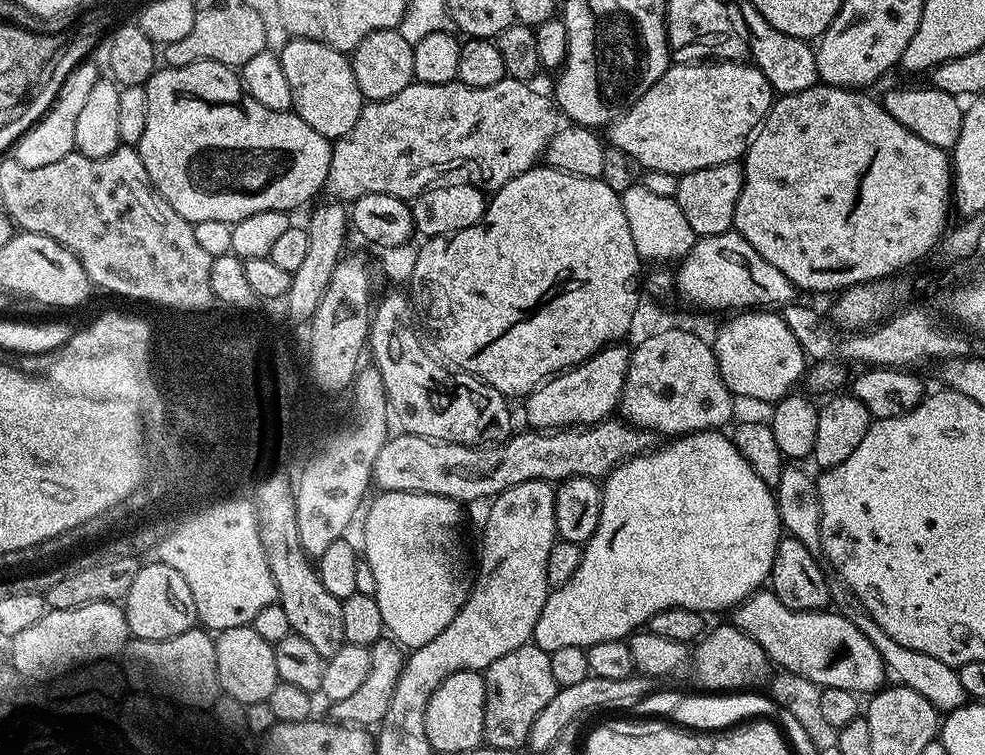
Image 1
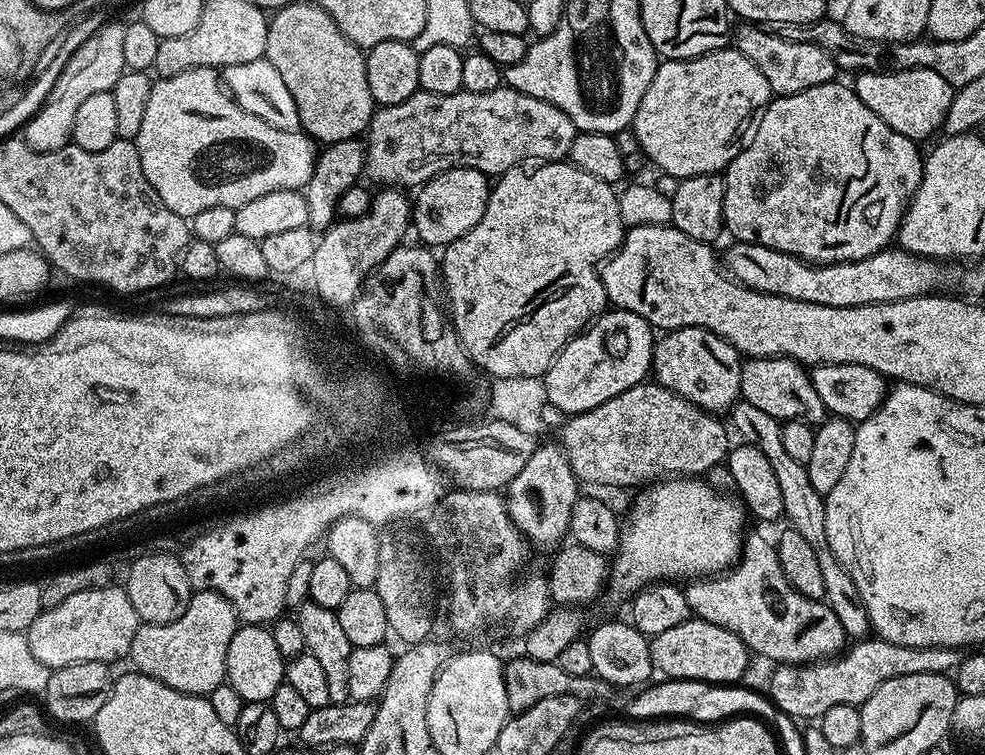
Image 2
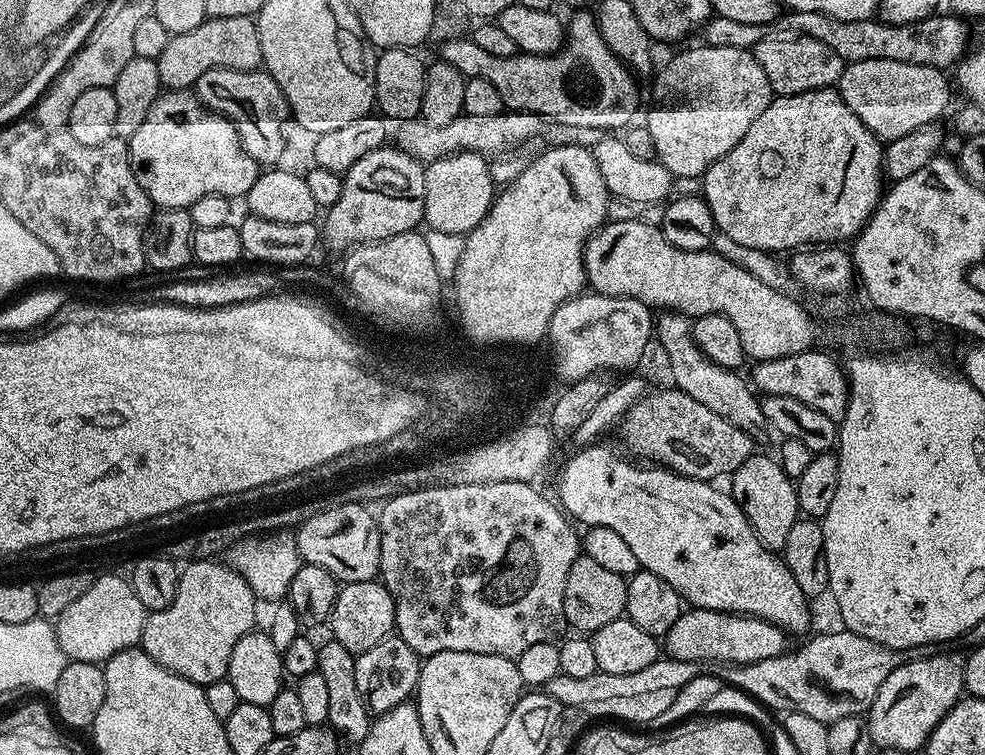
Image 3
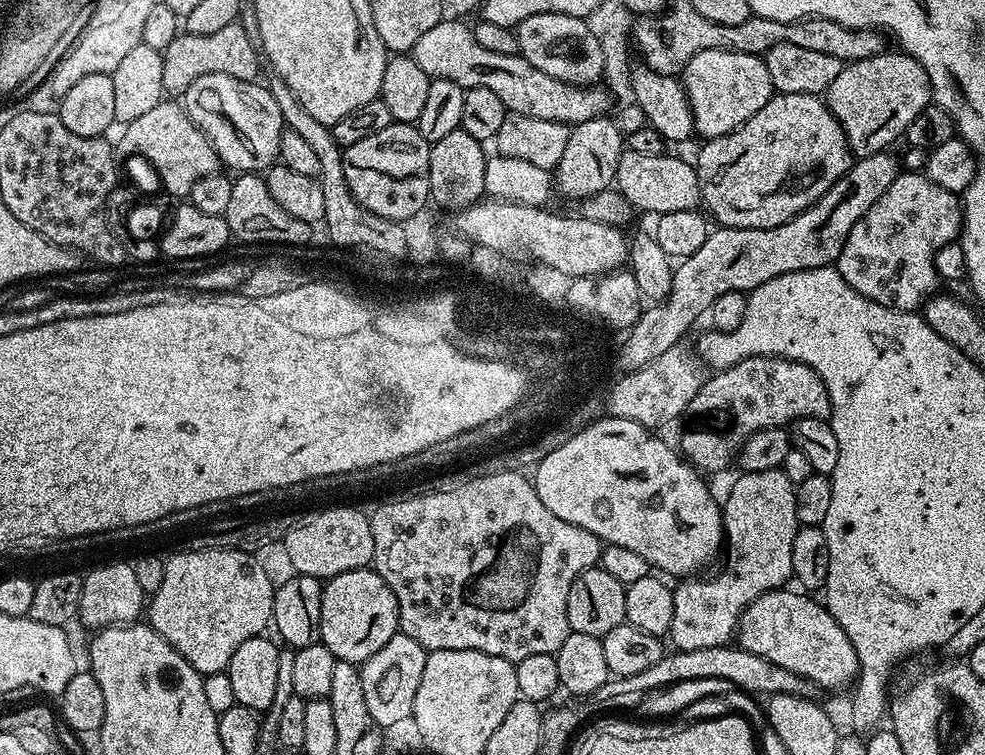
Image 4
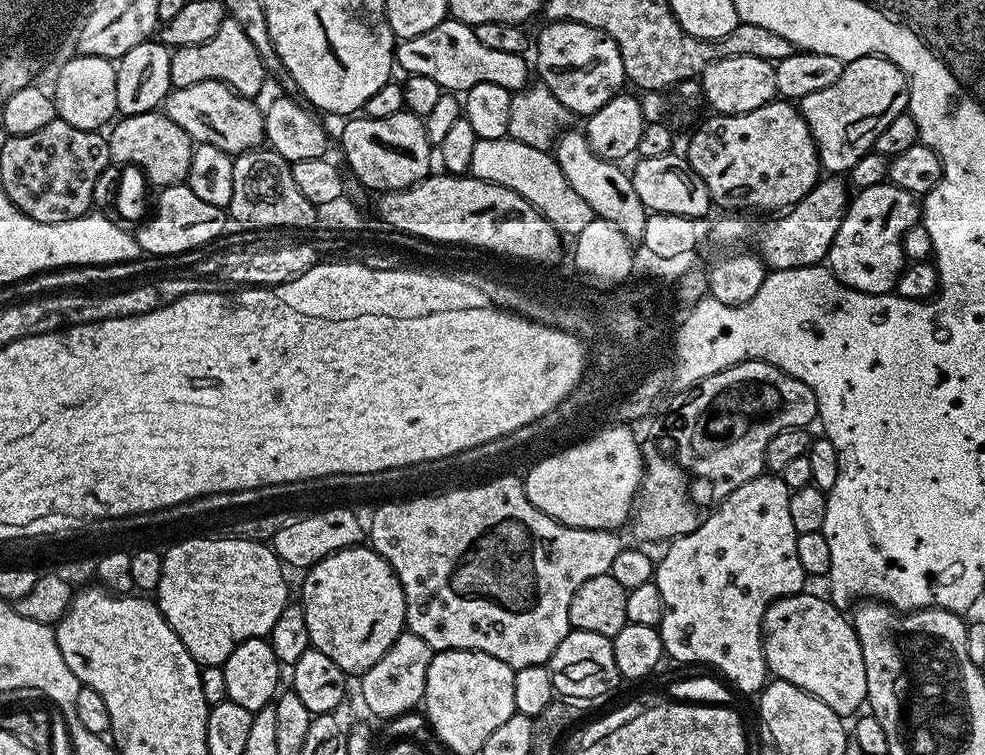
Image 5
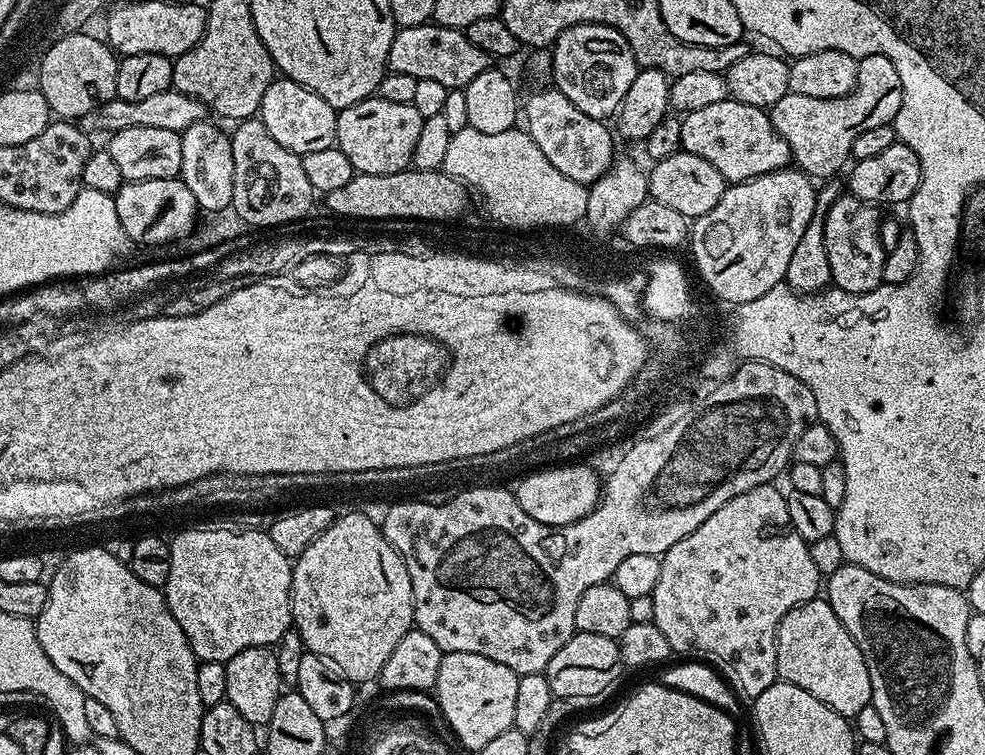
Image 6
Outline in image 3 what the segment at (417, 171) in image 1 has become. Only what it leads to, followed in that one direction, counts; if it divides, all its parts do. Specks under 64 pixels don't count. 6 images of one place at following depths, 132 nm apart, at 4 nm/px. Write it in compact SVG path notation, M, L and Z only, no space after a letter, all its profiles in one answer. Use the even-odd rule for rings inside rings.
M505 110L490 118L474 118L461 114L454 122L444 126L430 126L430 122L422 119L406 120L395 129L394 144L415 160L431 162L443 156L452 156L456 152L478 152L485 158L495 158L503 153L511 153L519 149L519 144L527 140L542 138L551 147L558 145L578 145L593 148L602 142L607 131L600 127L566 126L556 121L545 120L533 112L513 112Z

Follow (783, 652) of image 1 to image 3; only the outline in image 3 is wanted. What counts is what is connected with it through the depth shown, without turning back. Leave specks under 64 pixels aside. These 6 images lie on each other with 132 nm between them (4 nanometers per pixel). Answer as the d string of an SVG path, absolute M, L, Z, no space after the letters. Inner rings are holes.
M597 442L576 450L560 472L558 504L573 521L581 520L588 528L610 526L610 530L615 530L626 541L626 546L630 546L641 569L658 574L662 582L670 582L685 605L756 616L778 626L786 634L807 630L809 601L802 590L798 590L794 574L790 574L783 559L773 549L757 538L746 514L742 514L731 494L719 492L715 483L679 476L670 468L645 466L631 459L620 460L621 449L604 443Z

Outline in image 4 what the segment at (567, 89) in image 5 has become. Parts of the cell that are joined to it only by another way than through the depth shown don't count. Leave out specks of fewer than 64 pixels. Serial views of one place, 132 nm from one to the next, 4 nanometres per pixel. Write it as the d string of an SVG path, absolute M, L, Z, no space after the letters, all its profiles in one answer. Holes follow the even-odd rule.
M530 14L514 31L520 55L530 66L542 70L542 74L550 74L550 78L558 82L581 86L595 85L603 77L602 46L598 38L590 34L584 18L570 14Z

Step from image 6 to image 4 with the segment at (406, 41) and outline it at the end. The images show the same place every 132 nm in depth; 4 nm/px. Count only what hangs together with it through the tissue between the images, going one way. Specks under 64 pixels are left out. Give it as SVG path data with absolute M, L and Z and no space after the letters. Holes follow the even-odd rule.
M442 18L438 22L438 26L433 26L431 30L426 30L426 34L422 34L422 38L418 38L418 42L414 42L410 53L412 60L418 62L419 68L426 70L426 74L432 77L433 80L458 82L458 86L462 86L464 89L485 88L486 90L494 90L494 94L498 94L498 98L502 98L502 102L509 112L532 115L534 118L549 119L550 122L564 123L569 126L590 122L599 116L609 115L610 97L607 88L604 86L581 86L579 84L558 82L554 78L550 78L550 74L542 74L542 70L530 66L530 62L522 55L494 54L491 50L478 46L471 27L467 23L464 25L460 21L463 19L448 19Z

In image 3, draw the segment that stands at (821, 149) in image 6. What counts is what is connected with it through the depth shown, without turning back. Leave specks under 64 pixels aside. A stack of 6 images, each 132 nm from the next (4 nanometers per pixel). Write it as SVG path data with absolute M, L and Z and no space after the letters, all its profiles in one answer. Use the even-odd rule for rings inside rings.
M870 58L845 63L840 76L840 97L862 118L881 141L897 140L910 130L918 130L927 124L937 123L944 111L947 113L948 99L952 92L943 71L934 66L914 66L914 62L894 62L886 58Z

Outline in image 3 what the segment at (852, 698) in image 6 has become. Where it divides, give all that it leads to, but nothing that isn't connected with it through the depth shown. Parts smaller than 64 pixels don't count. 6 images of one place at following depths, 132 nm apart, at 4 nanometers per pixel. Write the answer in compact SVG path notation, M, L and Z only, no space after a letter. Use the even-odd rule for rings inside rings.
M689 607L681 611L678 622L670 626L666 637L666 652L673 660L716 660L717 665L749 664L762 662L762 658L781 656L786 651L784 640L786 633L782 629L756 616Z

